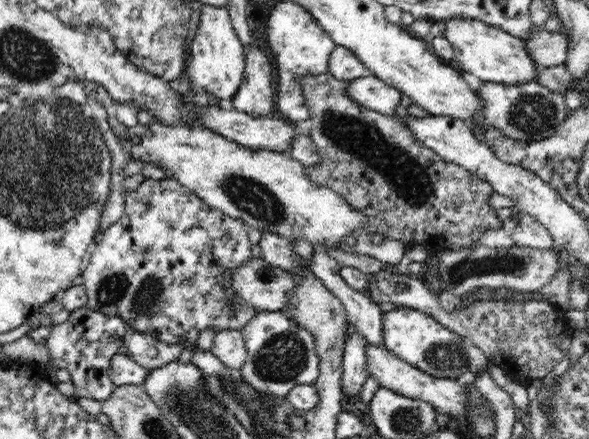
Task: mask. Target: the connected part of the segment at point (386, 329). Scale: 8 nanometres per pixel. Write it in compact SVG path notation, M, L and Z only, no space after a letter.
M398 307L383 314L382 324L384 347L404 362L419 368L430 376L446 379L465 378L482 369L488 369L492 373L492 377L496 379L496 383L510 395L513 403L521 408L522 412L529 413L526 409L528 404L526 385L518 382L501 368L490 365L488 357L472 342L471 338L460 336L442 326L425 312L408 307Z

